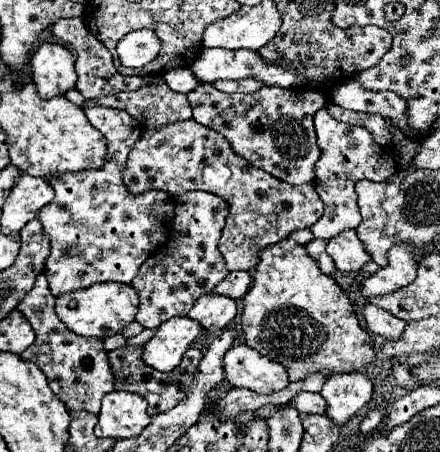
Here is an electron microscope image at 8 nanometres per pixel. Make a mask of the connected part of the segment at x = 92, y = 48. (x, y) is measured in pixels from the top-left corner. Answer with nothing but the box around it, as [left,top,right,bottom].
[53,16,145,98]

